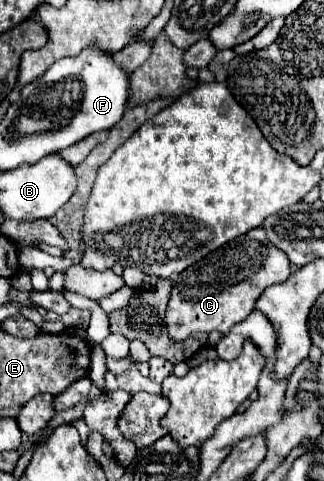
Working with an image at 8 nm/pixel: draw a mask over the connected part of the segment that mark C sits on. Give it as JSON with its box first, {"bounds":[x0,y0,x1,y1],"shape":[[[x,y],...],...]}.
{"bounds":[166,228,290,340],"shape":[[[254,228],[248,234],[234,238],[226,246],[204,256],[200,262],[188,266],[176,278],[166,308],[166,328],[170,338],[186,340],[194,332],[210,334],[212,330],[228,334],[234,324],[246,320],[260,294],[268,286],[286,280],[290,272],[286,254],[268,240],[264,228]]]}

